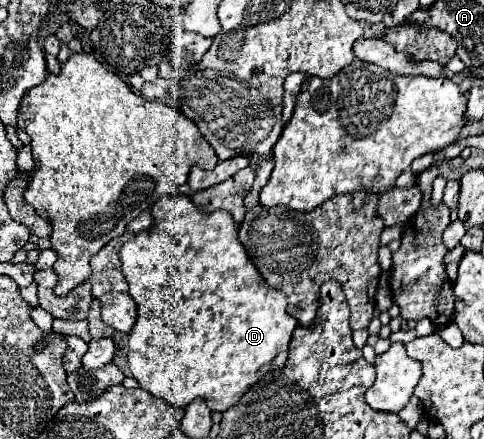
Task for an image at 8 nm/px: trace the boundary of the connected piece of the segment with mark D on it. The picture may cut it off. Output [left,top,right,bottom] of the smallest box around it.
[118,193,298,411]

